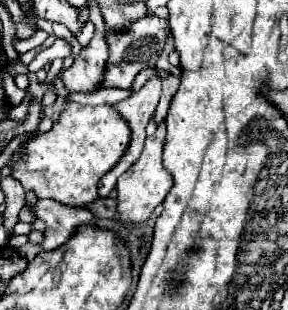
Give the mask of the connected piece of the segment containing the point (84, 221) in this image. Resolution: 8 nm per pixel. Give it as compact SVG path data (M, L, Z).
M38 199L34 213L46 224L46 231L42 243L34 245L28 242L19 249L19 254L26 261L32 261L41 251L52 251L64 245L76 229L84 225L96 227L96 217L90 209L66 207L62 203L54 203L52 199Z

